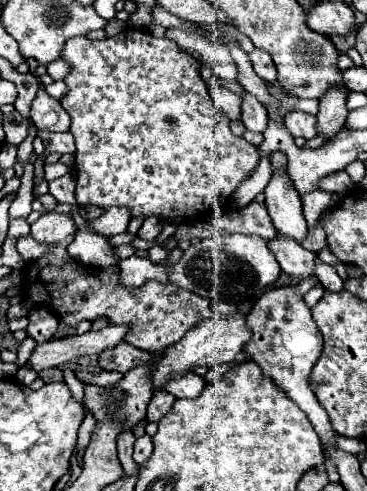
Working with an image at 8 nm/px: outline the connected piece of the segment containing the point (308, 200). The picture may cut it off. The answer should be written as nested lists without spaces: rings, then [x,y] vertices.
[[[317,190],[301,196],[301,204],[303,204],[307,226],[315,226],[317,224],[319,214],[329,207],[332,195],[333,193],[331,192]]]

